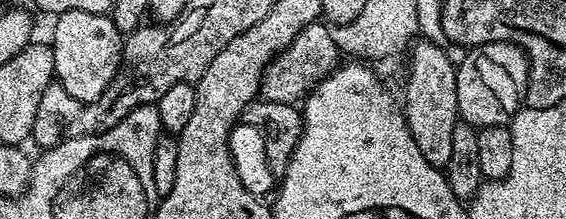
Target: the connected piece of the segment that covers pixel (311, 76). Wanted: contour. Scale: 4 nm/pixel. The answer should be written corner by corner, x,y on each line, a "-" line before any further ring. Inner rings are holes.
325,22
309,24
295,38
287,50
283,50
269,64
263,81
263,96
270,104
293,104
308,97
313,89
332,75
338,67
339,51
336,35

